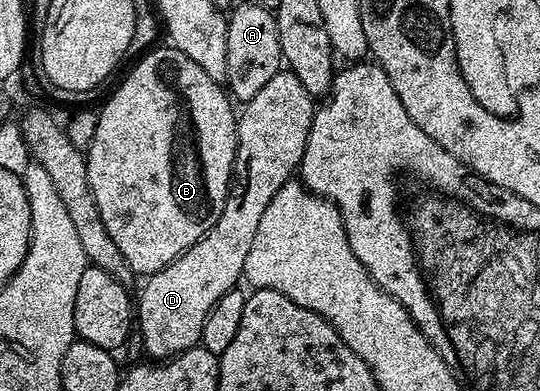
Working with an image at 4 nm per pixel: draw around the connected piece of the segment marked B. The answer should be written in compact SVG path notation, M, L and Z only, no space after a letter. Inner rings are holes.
M173 46L159 47L152 47L140 59L144 60L120 82L119 89L108 98L107 105L98 109L97 134L93 136L93 142L85 153L89 186L93 190L93 198L97 198L97 210L101 210L101 222L105 222L105 230L109 230L109 238L117 242L117 250L125 254L125 262L129 262L134 272L143 278L169 266L169 262L173 262L182 252L189 250L189 246L193 246L215 225L217 218L221 218L223 213L227 192L231 188L231 177L235 171L237 112L236 109L231 109L232 97L228 95L220 81L209 78L209 74L205 74L205 70L201 70L201 66L193 62L193 58L185 58L185 54L181 54Z

